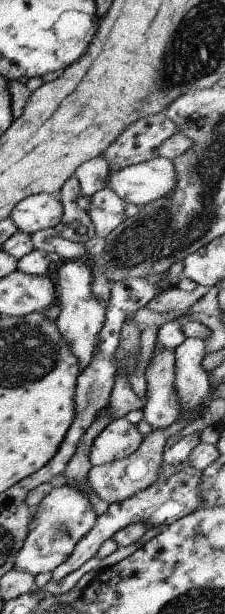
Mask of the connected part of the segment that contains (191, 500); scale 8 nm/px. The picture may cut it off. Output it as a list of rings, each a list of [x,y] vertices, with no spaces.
[[[192,433],[181,438],[175,445],[171,446],[163,453],[163,462],[159,468],[159,476],[155,484],[149,484],[145,489],[135,492],[133,496],[125,498],[121,502],[110,504],[107,512],[96,518],[95,526],[77,542],[73,552],[67,556],[57,568],[52,572],[52,579],[55,582],[63,580],[65,576],[81,568],[87,560],[97,554],[101,544],[109,540],[122,528],[130,524],[143,524],[146,530],[153,528],[164,528],[171,526],[180,518],[191,514],[194,510],[201,507],[203,498],[199,498],[199,482],[201,482],[201,471],[192,467],[189,462],[191,450],[200,443],[200,433]]]

